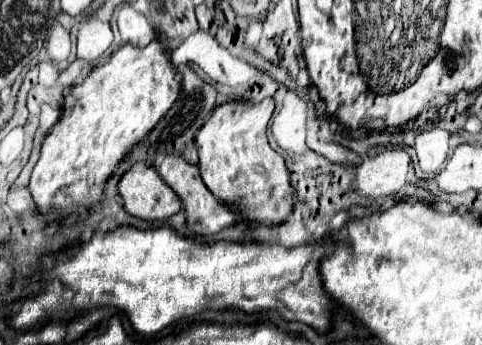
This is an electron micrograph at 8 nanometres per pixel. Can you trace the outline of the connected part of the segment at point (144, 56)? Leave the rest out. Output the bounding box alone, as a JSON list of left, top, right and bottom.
[29,39,181,217]

